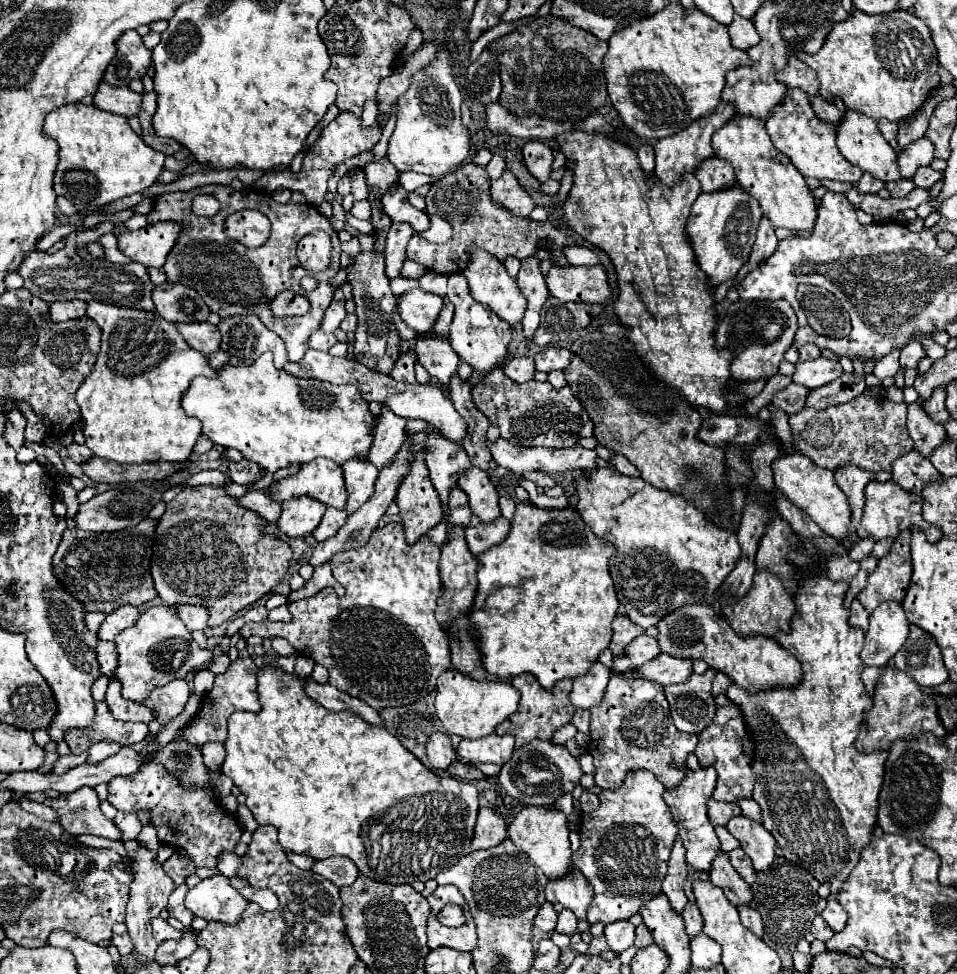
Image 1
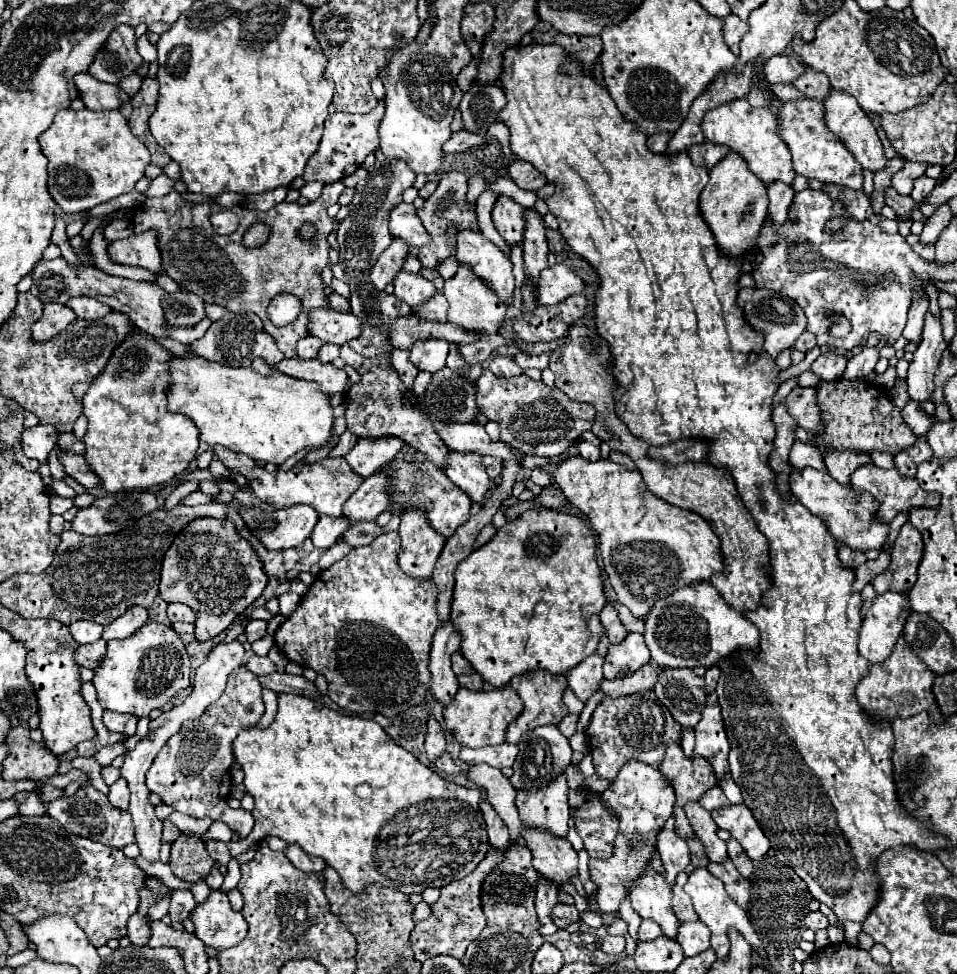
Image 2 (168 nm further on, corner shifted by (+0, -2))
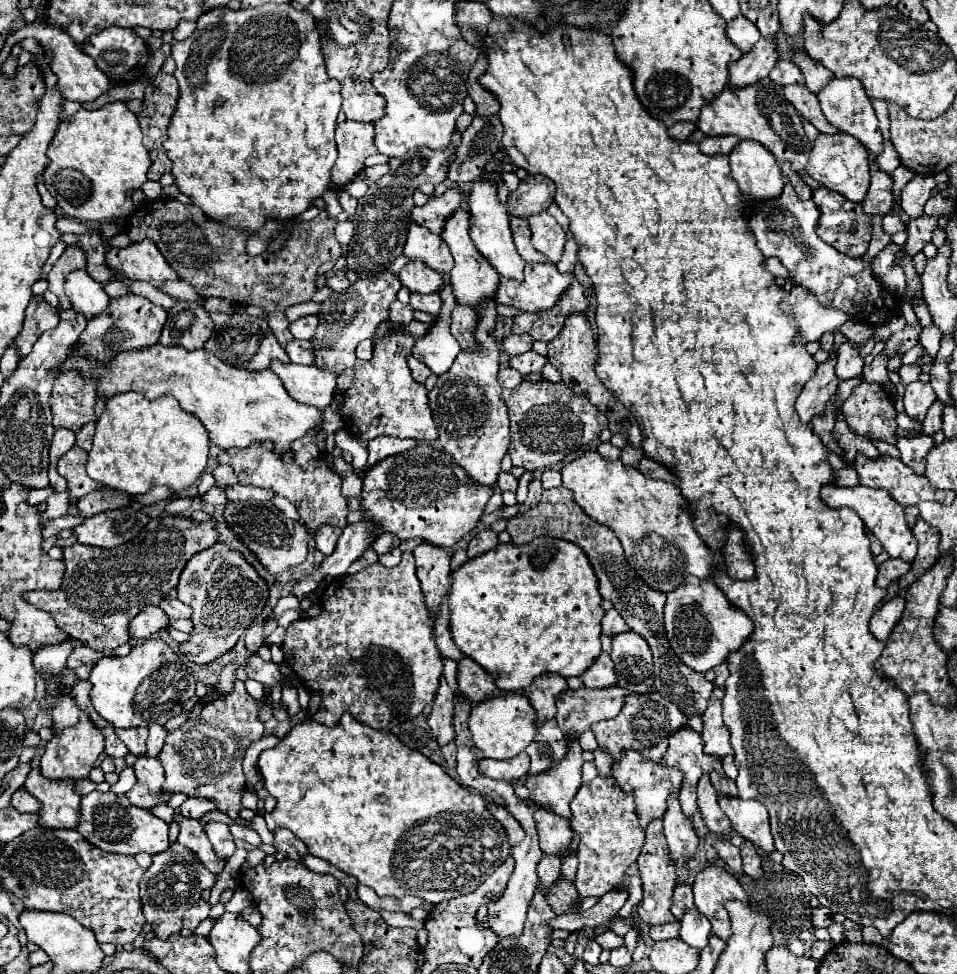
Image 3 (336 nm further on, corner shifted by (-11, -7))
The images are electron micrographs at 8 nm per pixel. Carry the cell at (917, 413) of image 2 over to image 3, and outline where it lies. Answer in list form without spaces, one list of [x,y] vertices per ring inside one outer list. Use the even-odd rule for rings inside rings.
[[[912,382],[904,388],[904,408],[906,414],[914,420],[924,420],[926,410],[930,408],[930,404],[936,400],[936,394],[932,390],[930,384],[922,384],[922,382]]]

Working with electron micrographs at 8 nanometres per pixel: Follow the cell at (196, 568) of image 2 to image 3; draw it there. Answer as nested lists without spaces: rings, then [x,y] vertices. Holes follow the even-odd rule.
[[[224,542],[212,544],[208,550],[192,556],[180,574],[178,600],[192,606],[194,630],[190,642],[180,644],[180,652],[196,664],[208,664],[228,652],[240,634],[262,614],[268,602],[268,584],[246,558]]]

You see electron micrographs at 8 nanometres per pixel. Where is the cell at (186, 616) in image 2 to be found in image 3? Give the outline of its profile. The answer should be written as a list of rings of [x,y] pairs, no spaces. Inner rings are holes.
[[[164,598],[164,600],[160,602],[160,608],[168,614],[168,620],[170,620],[170,622],[182,620],[182,618],[186,618],[186,620],[192,618],[192,608],[186,606],[186,604],[182,604],[182,602],[176,600],[176,598]]]

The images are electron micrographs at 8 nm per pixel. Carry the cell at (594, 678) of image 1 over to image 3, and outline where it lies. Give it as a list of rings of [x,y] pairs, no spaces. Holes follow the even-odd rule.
[[[604,652],[598,656],[594,666],[590,670],[586,670],[580,678],[582,678],[586,688],[610,688],[618,680],[616,672],[614,672],[614,666],[612,666],[612,660]]]

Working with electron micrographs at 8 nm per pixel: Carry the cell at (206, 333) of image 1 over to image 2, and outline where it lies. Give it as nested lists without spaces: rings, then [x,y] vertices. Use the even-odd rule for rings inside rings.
[[[63,257],[55,259],[55,261],[45,261],[41,259],[33,271],[33,287],[31,293],[41,299],[43,303],[65,303],[69,301],[69,297],[77,297],[77,295],[87,295],[87,297],[95,297],[101,303],[109,305],[111,309],[117,309],[125,315],[131,317],[131,321],[137,325],[137,329],[153,335],[153,337],[173,337],[177,341],[181,341],[183,345],[191,345],[193,341],[201,339],[211,321],[205,317],[199,325],[195,327],[185,327],[185,329],[165,329],[165,321],[163,321],[163,307],[161,307],[161,297],[165,295],[165,291],[159,285],[149,285],[143,281],[129,281],[123,277],[113,277],[103,273],[97,267],[73,267],[69,265]]]

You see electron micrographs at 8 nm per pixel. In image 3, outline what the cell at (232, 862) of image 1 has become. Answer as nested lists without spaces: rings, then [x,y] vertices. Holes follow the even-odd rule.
[[[210,822],[208,826],[204,826],[204,832],[206,836],[210,838],[212,846],[214,846],[214,852],[218,858],[230,858],[236,850],[236,844],[234,844],[234,838],[228,830],[226,824],[216,824],[216,822]]]

